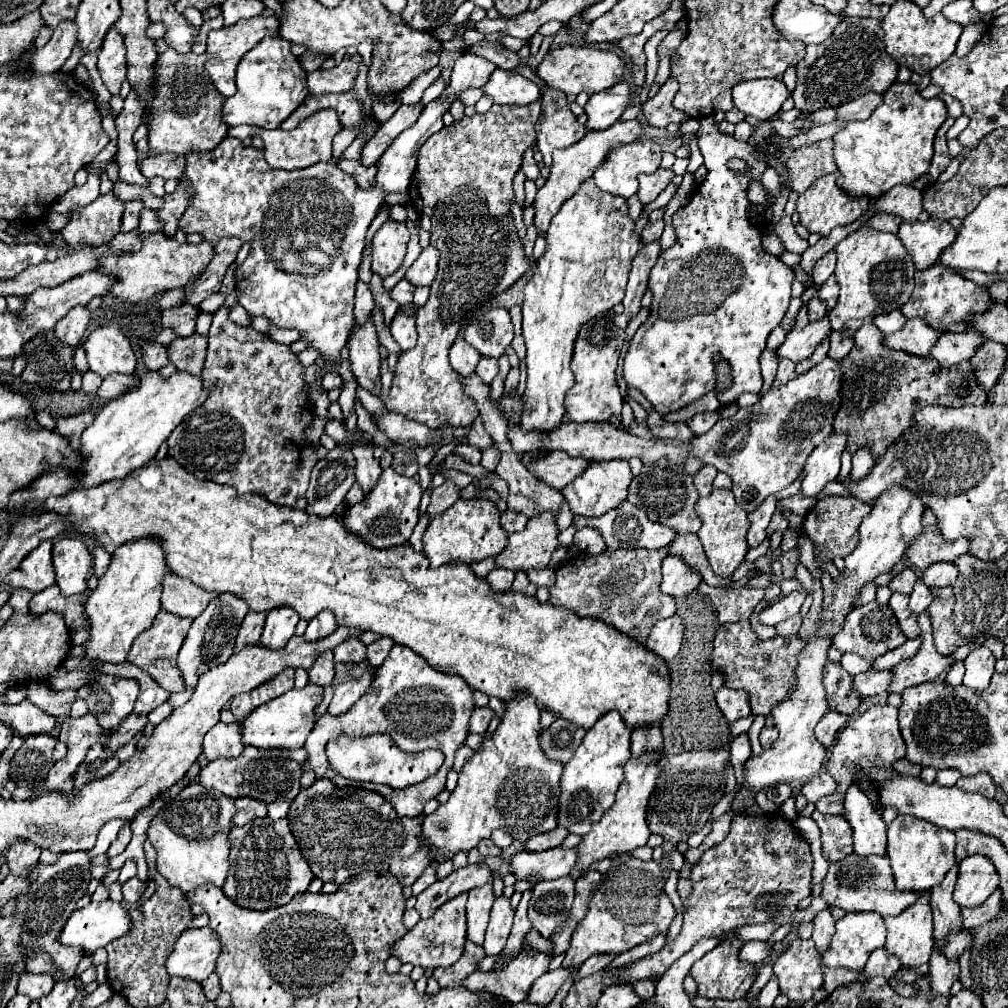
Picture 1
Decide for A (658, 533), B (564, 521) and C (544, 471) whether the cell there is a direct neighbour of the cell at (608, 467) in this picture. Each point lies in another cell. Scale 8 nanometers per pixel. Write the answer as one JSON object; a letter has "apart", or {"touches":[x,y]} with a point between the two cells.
{"A":{"touches":[601,514]},"B":{"touches":[569,507]},"C":{"touches":[577,476]}}

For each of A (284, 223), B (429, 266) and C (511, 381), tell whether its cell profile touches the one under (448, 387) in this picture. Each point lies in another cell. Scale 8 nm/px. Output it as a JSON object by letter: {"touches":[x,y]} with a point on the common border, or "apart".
{"A":{"touches":[418,157]},"B":{"touches":[437,264]},"C":"apart"}

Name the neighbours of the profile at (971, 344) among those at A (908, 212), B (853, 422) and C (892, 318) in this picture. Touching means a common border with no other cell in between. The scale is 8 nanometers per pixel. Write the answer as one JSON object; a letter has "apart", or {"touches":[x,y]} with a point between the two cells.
{"A":"apart","B":{"touches":[945,366]},"C":"apart"}

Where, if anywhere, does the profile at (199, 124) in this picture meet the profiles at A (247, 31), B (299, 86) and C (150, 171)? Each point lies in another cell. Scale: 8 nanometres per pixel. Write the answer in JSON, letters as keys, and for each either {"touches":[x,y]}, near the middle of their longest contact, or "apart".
{"A":{"touches":[211,77]},"B":{"touches":[222,113]},"C":{"touches":[167,152]}}

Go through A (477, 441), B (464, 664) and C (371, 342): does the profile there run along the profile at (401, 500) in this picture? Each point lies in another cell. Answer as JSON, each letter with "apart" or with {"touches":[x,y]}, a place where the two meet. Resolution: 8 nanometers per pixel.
{"A":"apart","B":{"touches":[365,540]},"C":"apart"}

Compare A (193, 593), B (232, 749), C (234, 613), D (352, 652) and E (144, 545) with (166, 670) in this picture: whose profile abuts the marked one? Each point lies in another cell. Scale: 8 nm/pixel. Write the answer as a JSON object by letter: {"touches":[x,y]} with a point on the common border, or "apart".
{"A":{"touches":[177,614]},"B":"apart","C":{"touches":[178,653]},"D":"apart","E":{"touches":[140,634]}}

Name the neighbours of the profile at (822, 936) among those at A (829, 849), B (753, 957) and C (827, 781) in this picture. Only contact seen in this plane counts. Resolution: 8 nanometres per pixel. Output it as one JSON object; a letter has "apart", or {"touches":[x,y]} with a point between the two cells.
{"A":"apart","B":"apart","C":"apart"}

